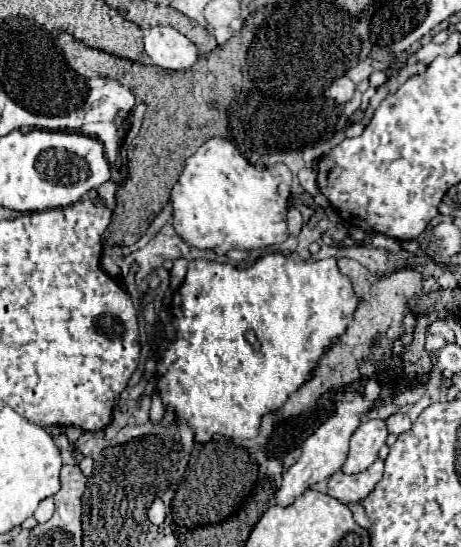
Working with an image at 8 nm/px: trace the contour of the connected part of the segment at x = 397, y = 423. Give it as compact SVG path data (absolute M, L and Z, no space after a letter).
M392 414L390 418L386 418L386 426L388 426L390 434L400 436L400 434L408 432L408 428L412 428L412 422L406 414Z

